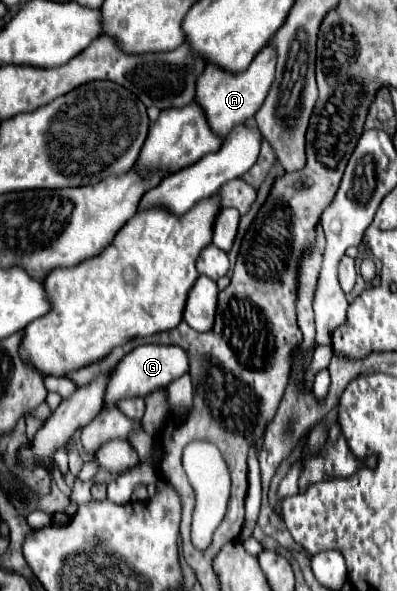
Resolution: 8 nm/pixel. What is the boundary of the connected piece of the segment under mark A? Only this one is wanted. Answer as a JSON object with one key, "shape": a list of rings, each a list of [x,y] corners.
{"shape":[[[268,45],[254,57],[250,67],[242,75],[234,75],[234,77],[220,75],[220,71],[214,71],[214,67],[206,67],[202,75],[196,79],[194,101],[204,109],[210,129],[220,139],[226,139],[234,127],[250,123],[254,119],[258,107],[264,103],[268,95],[270,83],[274,79],[274,67],[276,67],[276,51]]]}

